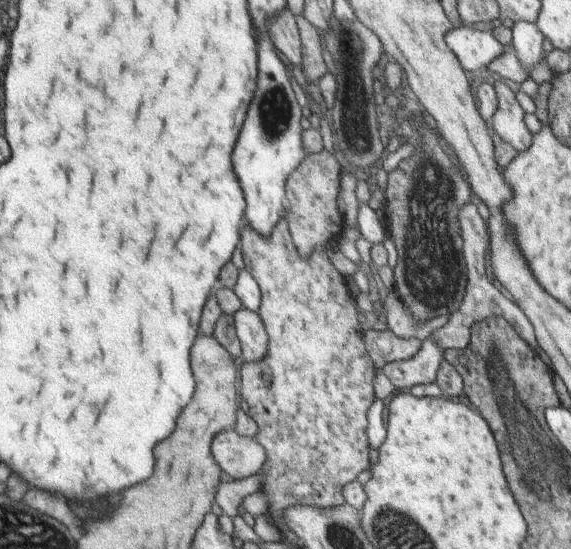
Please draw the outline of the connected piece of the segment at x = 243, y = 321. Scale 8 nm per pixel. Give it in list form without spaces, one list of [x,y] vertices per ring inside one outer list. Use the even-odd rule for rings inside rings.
[[[242,309],[232,314],[234,329],[240,344],[241,362],[257,362],[266,353],[268,336],[257,312]]]

